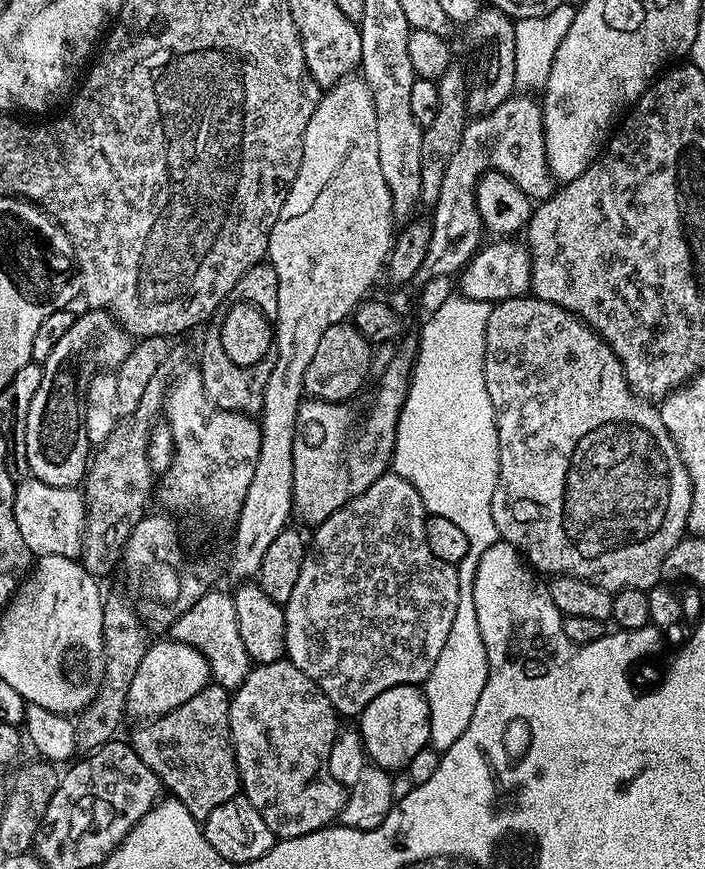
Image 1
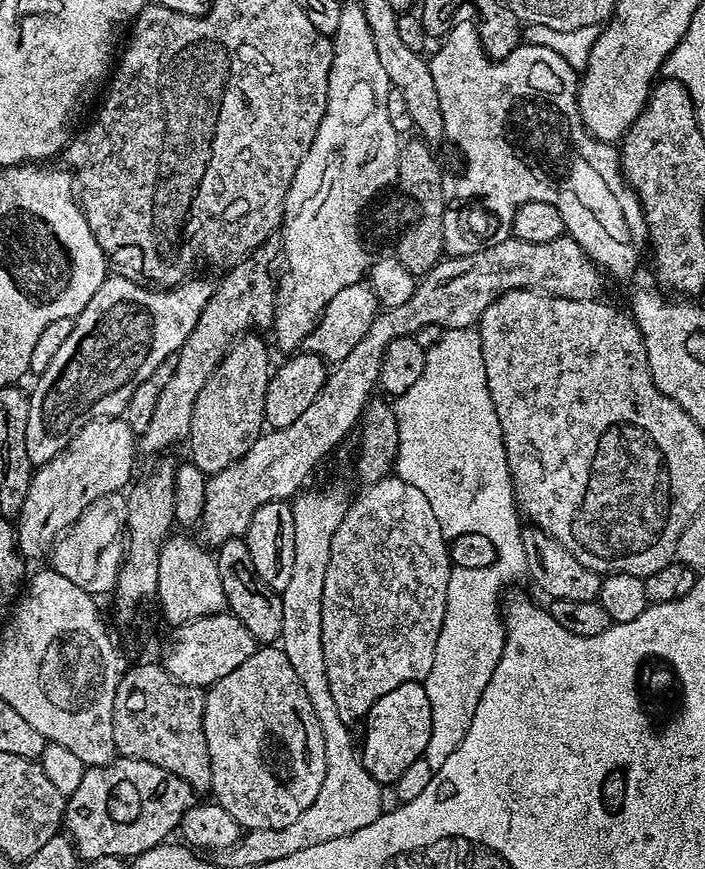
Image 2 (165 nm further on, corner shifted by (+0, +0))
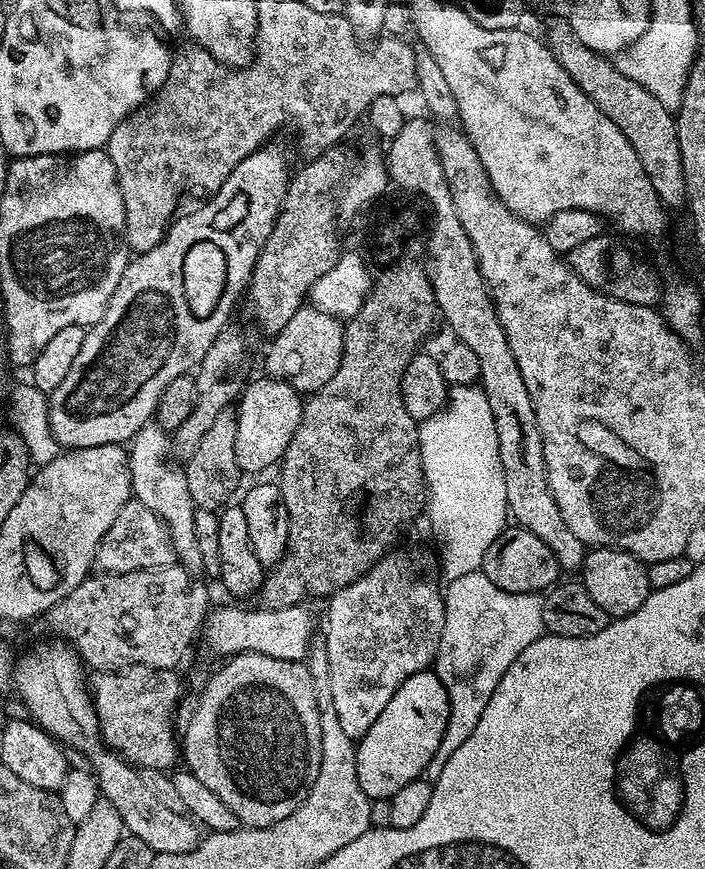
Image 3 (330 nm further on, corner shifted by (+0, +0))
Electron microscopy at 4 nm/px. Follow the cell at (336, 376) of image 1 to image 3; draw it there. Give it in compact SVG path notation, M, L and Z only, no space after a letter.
M249 379L234 408L234 458L238 458L238 466L244 474L264 472L267 468L275 469L279 465L284 458L286 446L290 446L290 438L294 438L294 430L298 430L304 409L301 393L294 386L284 380L263 379Z

